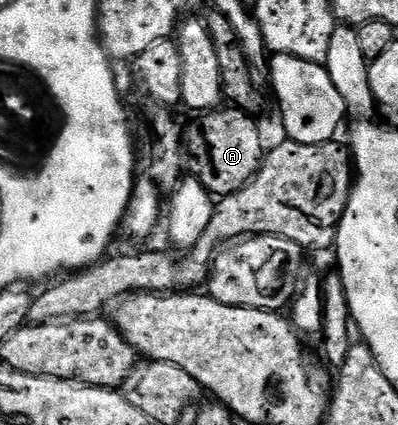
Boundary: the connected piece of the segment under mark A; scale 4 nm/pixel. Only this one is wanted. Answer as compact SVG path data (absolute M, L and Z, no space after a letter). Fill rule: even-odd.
M221 107L203 114L200 130L186 137L186 165L191 176L197 177L208 192L217 198L228 197L246 187L246 183L260 169L266 144L260 134L257 118L235 107Z

